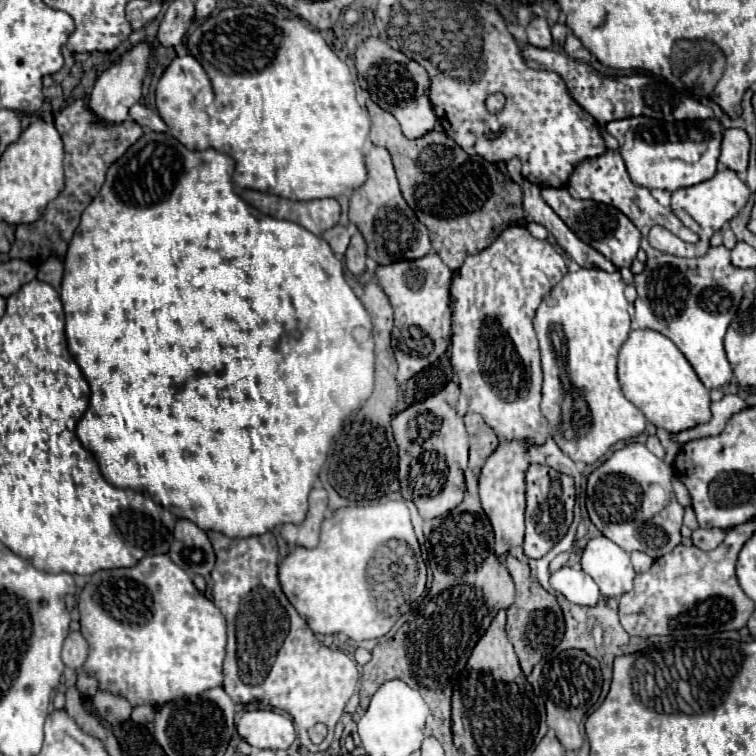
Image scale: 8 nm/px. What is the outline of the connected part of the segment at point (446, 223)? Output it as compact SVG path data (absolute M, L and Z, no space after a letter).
M376 104L368 106L368 112L372 118L370 140L390 152L404 200L428 228L434 252L452 272L462 266L468 254L488 248L502 224L526 222L520 186L502 174L492 162L482 156L466 154L444 132L432 130L418 140L406 140L398 128L398 120L394 120L390 112L378 108Z

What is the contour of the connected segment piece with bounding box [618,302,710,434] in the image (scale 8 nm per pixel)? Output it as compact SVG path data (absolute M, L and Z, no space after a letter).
M628 302L630 334L618 354L618 380L624 396L642 410L642 414L656 426L670 434L694 428L710 420L710 394L692 370L690 362L664 334L642 329L636 322L634 302Z

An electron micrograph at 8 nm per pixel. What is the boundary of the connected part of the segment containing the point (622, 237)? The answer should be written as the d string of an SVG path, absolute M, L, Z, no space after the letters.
M542 188L542 198L582 242L606 256L616 268L632 264L640 248L640 230L620 210L594 200L574 200L566 188Z

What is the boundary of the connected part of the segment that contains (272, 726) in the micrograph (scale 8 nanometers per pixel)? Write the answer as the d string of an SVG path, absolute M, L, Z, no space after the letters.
M272 710L244 712L236 728L238 734L254 748L286 750L294 742L292 718Z

